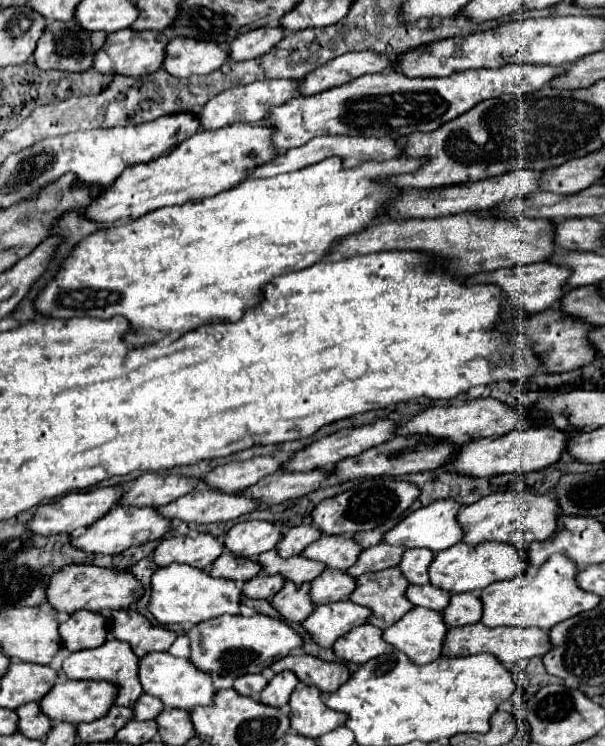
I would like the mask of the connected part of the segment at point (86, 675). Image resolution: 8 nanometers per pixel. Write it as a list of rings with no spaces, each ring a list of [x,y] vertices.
[[[109,639],[101,647],[95,647],[95,649],[75,651],[63,661],[63,671],[69,679],[95,679],[95,681],[105,679],[105,681],[119,685],[121,689],[115,699],[115,705],[125,705],[125,707],[135,705],[135,701],[143,694],[137,669],[139,669],[139,657],[135,657],[131,645],[127,645],[125,641],[117,641],[117,639]]]

